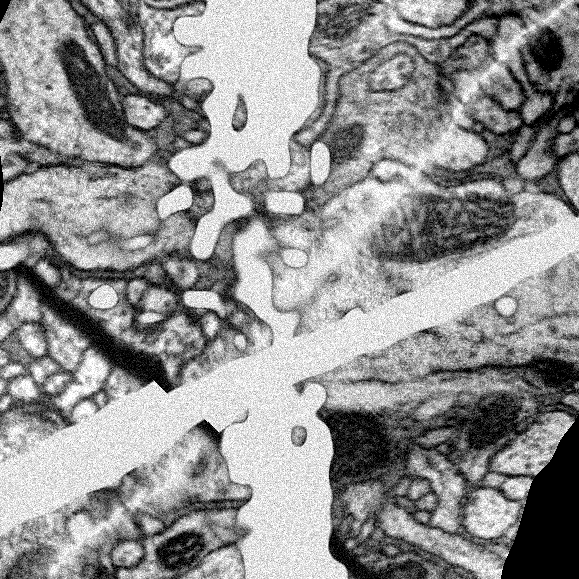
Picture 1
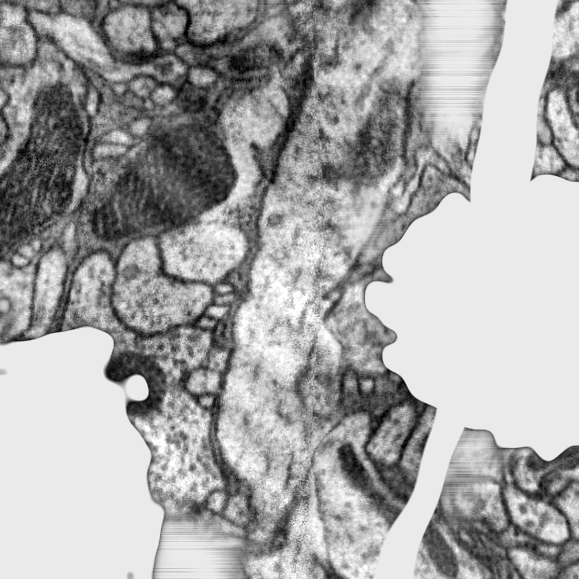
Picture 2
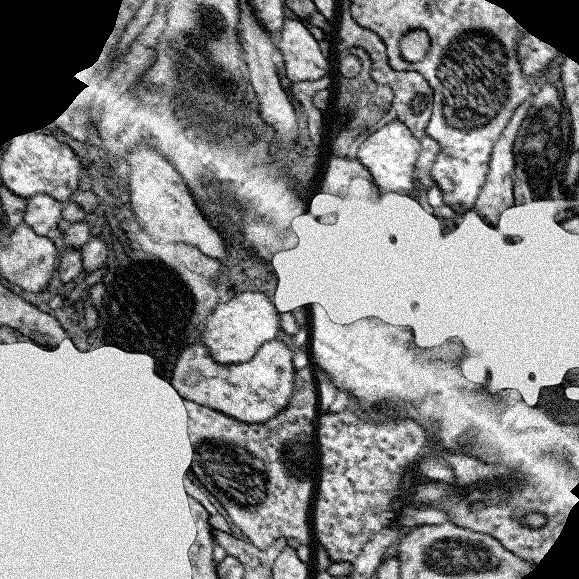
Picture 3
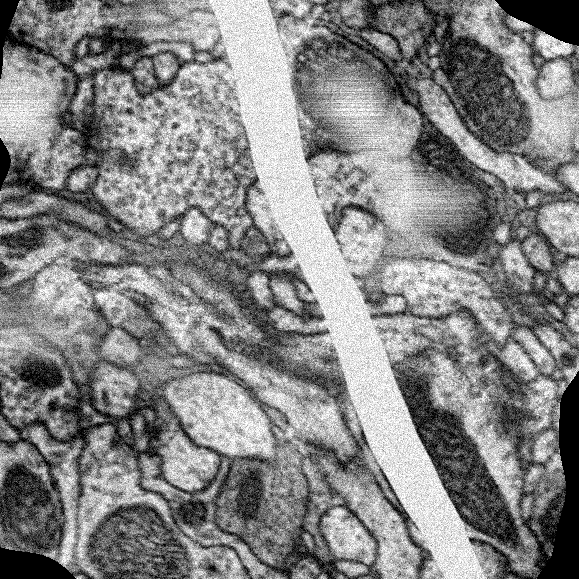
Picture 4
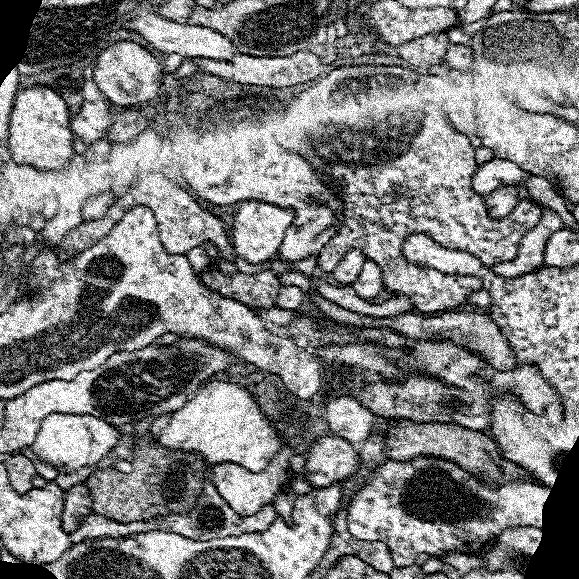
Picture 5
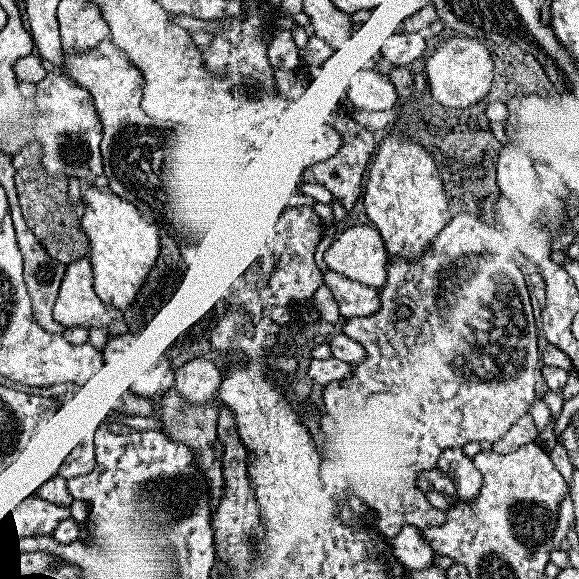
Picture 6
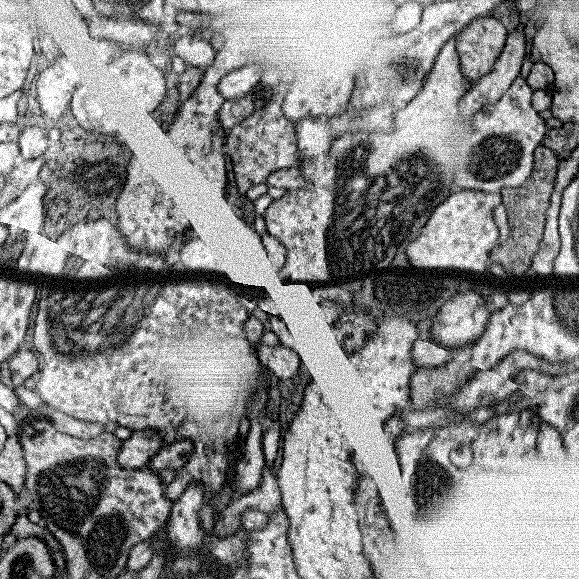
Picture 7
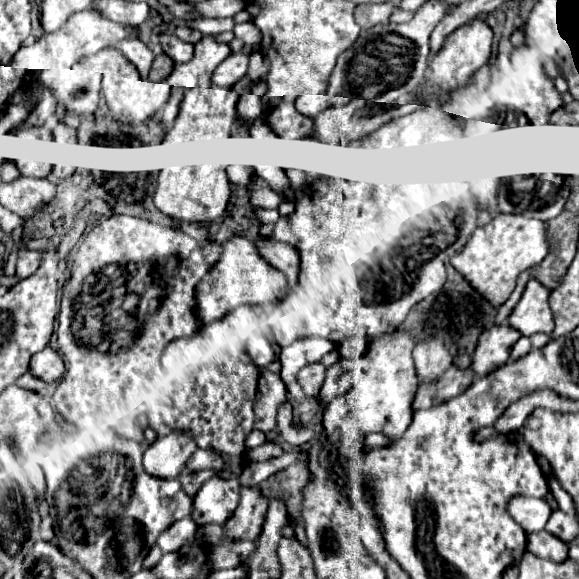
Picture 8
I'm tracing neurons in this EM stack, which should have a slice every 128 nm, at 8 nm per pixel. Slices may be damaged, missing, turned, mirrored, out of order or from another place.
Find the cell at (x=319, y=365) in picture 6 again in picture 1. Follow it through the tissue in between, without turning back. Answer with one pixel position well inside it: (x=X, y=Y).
(x=155, y=304)

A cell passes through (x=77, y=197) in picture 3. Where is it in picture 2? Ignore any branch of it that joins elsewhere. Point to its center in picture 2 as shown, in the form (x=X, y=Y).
(x=203, y=78)

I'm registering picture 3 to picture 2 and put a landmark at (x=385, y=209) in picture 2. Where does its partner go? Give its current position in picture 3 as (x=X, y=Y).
(x=306, y=155)

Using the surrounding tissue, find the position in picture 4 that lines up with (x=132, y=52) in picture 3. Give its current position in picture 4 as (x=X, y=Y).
(x=530, y=454)

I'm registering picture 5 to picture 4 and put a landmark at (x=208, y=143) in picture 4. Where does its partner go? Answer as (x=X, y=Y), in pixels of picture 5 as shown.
(x=418, y=202)

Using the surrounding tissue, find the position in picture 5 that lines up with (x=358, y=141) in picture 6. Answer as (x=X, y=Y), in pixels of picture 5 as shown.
(x=150, y=193)

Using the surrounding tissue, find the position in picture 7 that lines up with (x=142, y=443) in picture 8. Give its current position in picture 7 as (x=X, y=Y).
(x=122, y=431)

